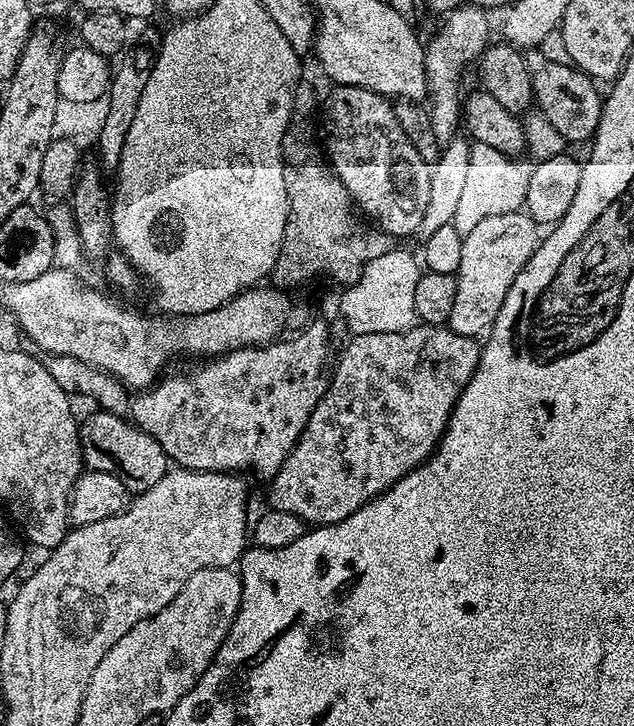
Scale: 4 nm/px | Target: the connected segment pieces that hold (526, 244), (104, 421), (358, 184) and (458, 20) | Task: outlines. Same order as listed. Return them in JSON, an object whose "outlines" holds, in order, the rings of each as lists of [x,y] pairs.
{"outlines":[[[[523,210],[510,214],[494,214],[483,222],[478,222],[478,226],[474,226],[474,230],[470,230],[470,234],[466,234],[462,242],[462,266],[458,266],[456,271],[454,306],[450,306],[446,327],[463,336],[477,338],[491,333],[492,323],[498,318],[498,310],[502,310],[502,302],[506,302],[506,294],[510,294],[510,286],[514,286],[514,278],[518,278],[522,266],[530,262],[541,239],[541,225],[536,224],[534,218],[530,218]]],[[[93,411],[93,416],[83,417],[80,424],[80,449],[85,465],[91,471],[102,474],[114,474],[122,481],[129,494],[139,494],[150,490],[170,470],[168,455],[162,446],[150,434],[137,428],[131,419],[115,412]]],[[[345,84],[333,87],[331,90],[333,92],[329,94],[328,101],[326,101],[325,104],[323,101],[322,104],[322,132],[323,135],[324,132],[328,135],[328,144],[326,140],[326,159],[328,163],[332,165],[332,171],[340,177],[342,186],[346,186],[346,190],[352,195],[353,205],[355,205],[375,227],[382,229],[384,232],[389,232],[393,238],[400,238],[400,236],[415,237],[418,226],[422,226],[422,217],[426,214],[426,206],[430,202],[430,178],[432,177],[430,165],[422,160],[413,142],[406,136],[405,131],[402,130],[398,118],[395,117],[393,101],[389,99],[389,97],[379,96],[374,90],[366,90],[358,86],[346,86]]],[[[465,2],[462,6],[458,6],[454,10],[450,10],[443,17],[444,25],[437,32],[436,37],[432,41],[427,41],[424,50],[424,61],[426,62],[426,78],[428,79],[428,95],[427,103],[432,106],[427,109],[431,126],[433,126],[434,138],[441,146],[449,144],[451,140],[457,139],[459,129],[462,124],[462,95],[460,96],[460,79],[464,76],[464,71],[468,67],[475,65],[483,54],[484,49],[490,43],[492,28],[488,25],[489,13],[485,9],[478,7],[474,2]]]]}

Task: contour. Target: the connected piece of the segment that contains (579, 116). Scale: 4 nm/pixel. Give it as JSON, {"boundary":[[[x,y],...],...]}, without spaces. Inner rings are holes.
{"boundary":[[[539,47],[529,48],[524,52],[524,61],[526,62],[526,70],[532,79],[532,95],[534,104],[539,115],[542,115],[550,122],[550,126],[554,126],[554,130],[558,130],[560,137],[569,145],[580,144],[591,141],[592,135],[598,130],[598,118],[602,114],[602,92],[599,92],[597,81],[587,76],[581,68],[577,68],[575,64],[561,64],[559,59],[548,56]]]}

